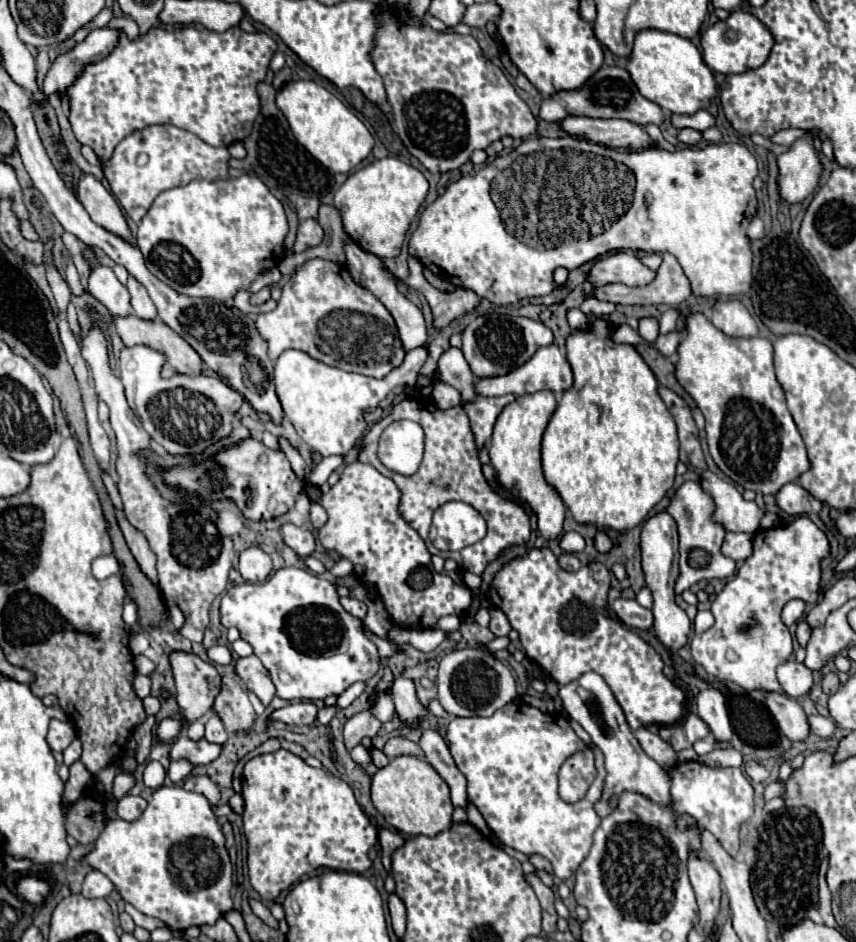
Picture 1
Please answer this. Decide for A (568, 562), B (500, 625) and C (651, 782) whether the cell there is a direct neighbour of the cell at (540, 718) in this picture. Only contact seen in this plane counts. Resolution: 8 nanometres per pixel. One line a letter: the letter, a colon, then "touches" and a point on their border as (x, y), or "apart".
A: apart
B: apart
C: touches (603, 782)

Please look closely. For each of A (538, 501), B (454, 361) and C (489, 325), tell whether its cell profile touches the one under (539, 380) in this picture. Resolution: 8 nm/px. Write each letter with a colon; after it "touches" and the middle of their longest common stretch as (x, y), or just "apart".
A: touches (536, 392)
B: touches (475, 389)
C: touches (518, 367)

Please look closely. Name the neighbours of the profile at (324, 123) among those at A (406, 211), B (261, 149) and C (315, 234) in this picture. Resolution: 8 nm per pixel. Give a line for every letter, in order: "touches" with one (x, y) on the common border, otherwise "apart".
A: touches (357, 168)
B: touches (296, 139)
C: apart

